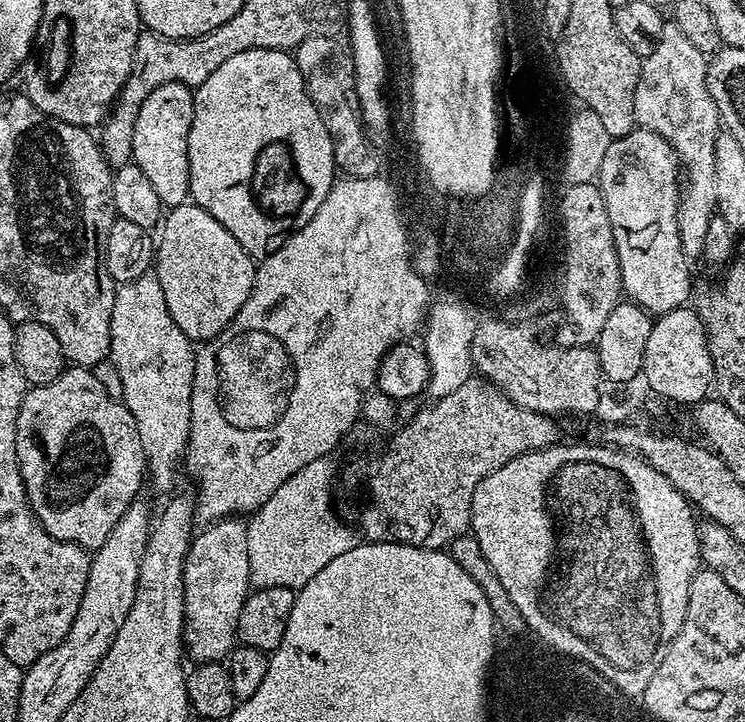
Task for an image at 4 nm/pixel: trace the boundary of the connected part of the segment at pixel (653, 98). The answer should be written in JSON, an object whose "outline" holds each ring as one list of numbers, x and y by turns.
{"outline":[[668,26,657,40,652,53,643,57,638,86,634,90,634,118,637,125,666,138,666,142,670,142,670,146,676,151,676,157,680,159,683,184,678,210,678,238,682,238,682,250,692,262,703,257,707,227,710,226,713,216,717,215,718,186,714,179,714,142,722,130,722,121,714,98,710,98,707,74,706,56,685,37,682,30]]}

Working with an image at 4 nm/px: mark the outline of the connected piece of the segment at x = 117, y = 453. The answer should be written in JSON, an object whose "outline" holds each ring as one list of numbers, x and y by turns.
{"outline":[[79,366,65,367,64,373,54,382,49,384,38,384,29,387,24,393,24,401,18,410,18,422,16,423,16,453,18,454,18,466,22,474,24,492,28,495,28,504,36,520,54,538,62,542,70,542,85,550,95,550,110,538,114,526,118,526,118,518,126,514,126,510,141,495,140,487,146,484,146,461,142,450,142,438,138,438,138,426,130,414,130,410,123,402,110,398,106,390,98,382,95,371]]}

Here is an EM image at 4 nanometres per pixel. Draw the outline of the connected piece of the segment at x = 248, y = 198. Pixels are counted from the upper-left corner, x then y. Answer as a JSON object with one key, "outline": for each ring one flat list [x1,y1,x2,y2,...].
{"outline":[[255,48,234,54,234,58,222,62,222,66,195,89,192,101,194,118,188,135,191,203,206,210,210,218,222,222,222,226,238,238,238,246,242,246,248,256,263,258,268,255,275,236,284,238,306,226,318,206,322,206,322,198,332,189,338,176,332,138,308,96,295,59,278,48]]}

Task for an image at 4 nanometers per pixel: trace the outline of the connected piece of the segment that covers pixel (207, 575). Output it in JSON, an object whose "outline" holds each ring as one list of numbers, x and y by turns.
{"outline":[[225,518,207,525,204,533,193,539,188,557,184,560,184,635,182,648,193,656,196,664,214,664,223,661,237,647,238,614,249,592,253,591,248,553,248,525,240,518]]}

